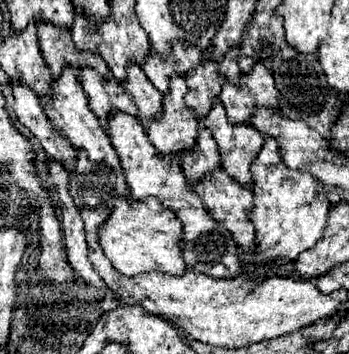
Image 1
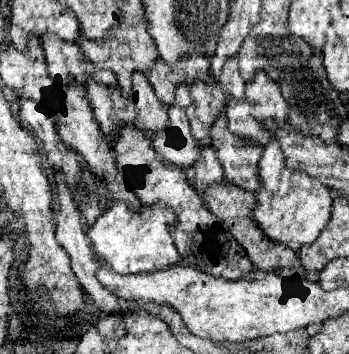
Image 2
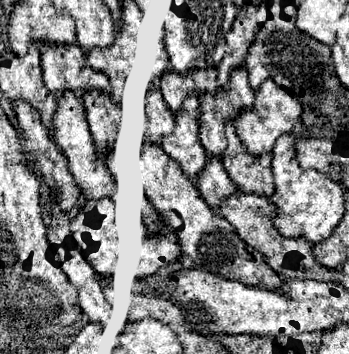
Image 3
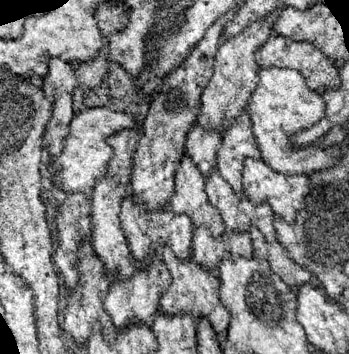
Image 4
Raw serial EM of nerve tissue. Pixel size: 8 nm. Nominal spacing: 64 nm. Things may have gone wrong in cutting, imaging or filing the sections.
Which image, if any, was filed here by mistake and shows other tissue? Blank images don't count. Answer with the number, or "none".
none

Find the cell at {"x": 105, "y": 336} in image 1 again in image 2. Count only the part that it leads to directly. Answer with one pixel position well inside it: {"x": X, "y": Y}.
{"x": 139, "y": 343}

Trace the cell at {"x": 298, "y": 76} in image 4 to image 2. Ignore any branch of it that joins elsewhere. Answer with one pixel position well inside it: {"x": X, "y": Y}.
{"x": 292, "y": 208}

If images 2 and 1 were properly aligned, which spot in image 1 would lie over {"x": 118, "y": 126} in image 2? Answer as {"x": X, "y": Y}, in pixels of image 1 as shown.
{"x": 120, "y": 125}

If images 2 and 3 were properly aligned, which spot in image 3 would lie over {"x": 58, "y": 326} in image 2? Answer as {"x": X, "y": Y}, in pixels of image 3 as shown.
{"x": 48, "y": 330}

